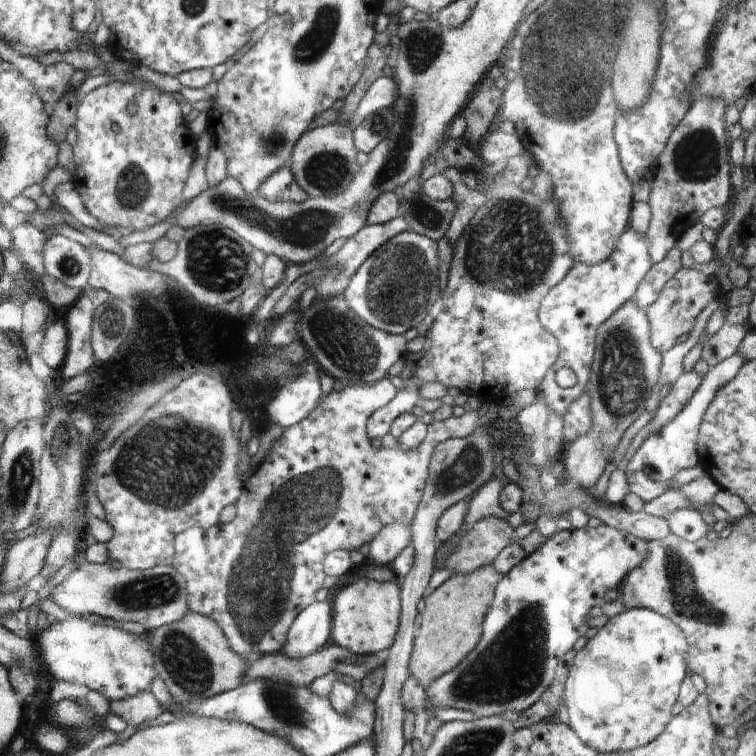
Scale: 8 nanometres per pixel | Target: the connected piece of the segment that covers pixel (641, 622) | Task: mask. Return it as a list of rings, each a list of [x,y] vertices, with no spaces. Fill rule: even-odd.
[[[630,608],[624,610],[624,612],[620,612],[620,614],[614,616],[614,618],[609,618],[608,622],[596,632],[596,636],[592,636],[592,638],[586,642],[586,646],[576,654],[570,671],[568,672],[563,691],[563,699],[568,709],[568,717],[570,717],[570,724],[568,726],[576,734],[576,737],[581,742],[584,742],[586,746],[590,746],[590,748],[594,748],[594,750],[598,750],[598,752],[602,753],[632,751],[636,746],[642,747],[643,745],[649,744],[663,732],[664,728],[667,728],[668,722],[673,718],[673,705],[677,702],[681,683],[686,674],[688,674],[688,653],[689,645],[682,630],[670,620],[670,618],[655,612],[653,609]]]

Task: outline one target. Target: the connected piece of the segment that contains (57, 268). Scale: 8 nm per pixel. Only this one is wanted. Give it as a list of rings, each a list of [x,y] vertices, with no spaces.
[[[59,235],[48,236],[43,249],[46,274],[81,292],[88,282],[90,262],[87,248],[78,242]]]

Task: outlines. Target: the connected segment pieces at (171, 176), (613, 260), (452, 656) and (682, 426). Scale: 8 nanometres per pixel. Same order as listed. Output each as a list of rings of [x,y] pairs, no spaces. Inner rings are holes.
[[[110,82],[88,92],[76,106],[76,144],[72,184],[84,207],[100,223],[123,231],[143,231],[163,221],[180,204],[182,189],[196,158],[195,141],[180,106],[156,86]]]
[[[628,228],[618,240],[610,259],[590,266],[575,263],[566,277],[557,286],[550,288],[542,300],[537,318],[559,347],[558,359],[550,366],[537,394],[538,399],[544,400],[549,414],[554,411],[562,418],[568,406],[582,395],[589,384],[591,367],[596,355],[597,331],[614,312],[634,297],[644,276],[653,266],[648,250],[647,236]],[[562,368],[568,368],[576,376],[574,386],[564,388],[554,381],[556,372]]]
[[[493,565],[466,575],[452,575],[442,586],[433,590],[424,599],[422,622],[413,641],[409,657],[409,677],[426,690],[442,674],[456,669],[458,664],[476,647],[479,642],[484,618],[489,612],[495,596],[495,586],[503,578]]]
[[[735,353],[719,364],[710,367],[694,395],[677,416],[664,424],[656,433],[649,434],[626,466],[626,480],[632,494],[636,494],[644,503],[650,503],[675,484],[678,472],[699,465],[697,439],[704,414],[714,401],[716,394],[738,375],[745,362],[739,353]]]

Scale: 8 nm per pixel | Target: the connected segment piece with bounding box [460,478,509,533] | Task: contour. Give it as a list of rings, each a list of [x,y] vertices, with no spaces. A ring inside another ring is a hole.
[[[492,478],[468,500],[469,512],[460,533],[465,533],[476,522],[479,522],[483,517],[489,515],[493,515],[498,519],[508,519],[509,513],[502,509],[499,502],[499,495],[505,484],[500,479]]]

